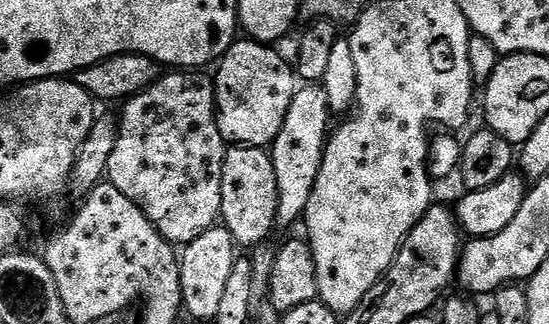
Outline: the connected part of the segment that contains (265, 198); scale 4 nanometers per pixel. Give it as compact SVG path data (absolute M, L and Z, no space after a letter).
M232 145L227 151L221 172L221 222L232 234L236 247L259 246L277 226L277 175L273 172L273 160L262 146Z

